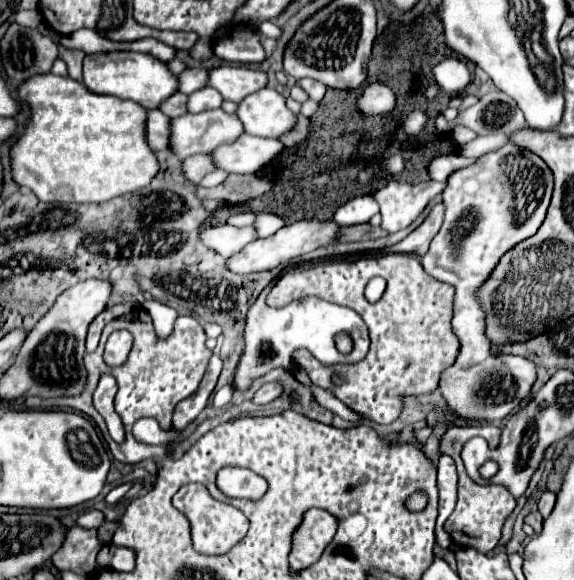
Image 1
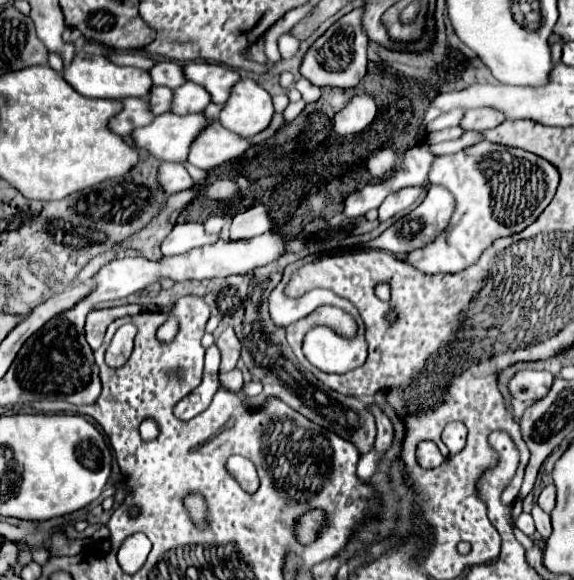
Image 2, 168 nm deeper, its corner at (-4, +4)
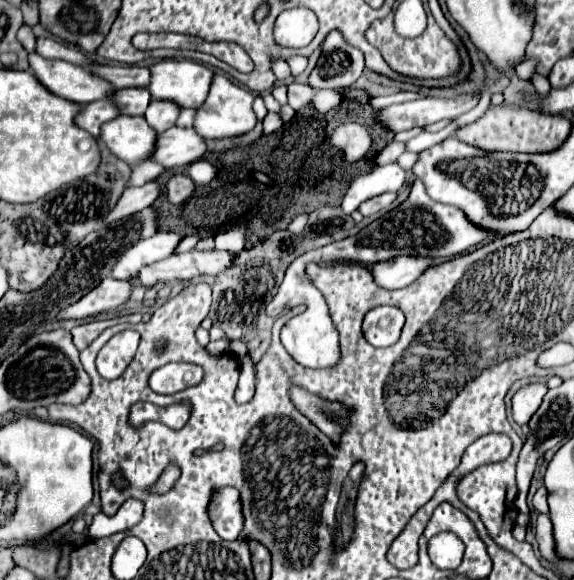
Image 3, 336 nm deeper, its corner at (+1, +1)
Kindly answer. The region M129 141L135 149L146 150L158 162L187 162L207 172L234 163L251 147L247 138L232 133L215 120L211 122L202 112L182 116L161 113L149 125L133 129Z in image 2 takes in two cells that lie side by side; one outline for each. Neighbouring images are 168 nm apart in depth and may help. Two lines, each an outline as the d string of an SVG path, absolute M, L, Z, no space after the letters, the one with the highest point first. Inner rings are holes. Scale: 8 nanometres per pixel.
M171 112L161 113L154 116L154 120L149 125L133 129L129 141L135 149L146 150L149 155L158 159L158 162L185 163L194 138L201 134L202 129L205 129L210 122L210 119L207 119L202 112L182 116Z
M217 121L210 122L205 129L202 129L201 134L198 134L191 144L189 149L189 157L187 158L187 163L191 163L199 169L216 171L223 165L228 165L234 163L237 157L242 156L251 144L242 136L232 133L232 131L222 127Z

